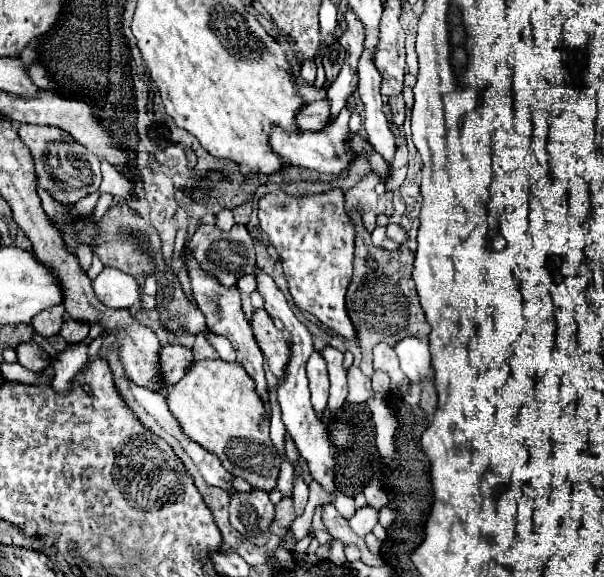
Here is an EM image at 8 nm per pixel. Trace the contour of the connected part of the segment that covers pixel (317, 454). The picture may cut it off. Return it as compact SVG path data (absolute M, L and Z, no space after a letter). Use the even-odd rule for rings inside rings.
M256 266L254 270L256 282L258 282L258 292L264 298L264 308L272 318L282 320L284 328L290 332L290 360L288 366L284 370L284 376L278 382L278 404L282 408L282 422L286 424L288 434L292 436L298 452L302 454L302 458L308 462L308 468L312 472L312 478L318 480L326 490L334 488L334 456L332 456L332 444L330 444L330 432L328 432L328 424L320 422L314 414L314 408L310 404L310 390L308 390L308 376L306 376L306 362L310 358L310 354L314 352L312 346L312 334L308 332L308 328L294 316L292 308L288 306L288 300L284 298L282 290L276 286L276 282L270 278L270 274L266 274L262 268Z

